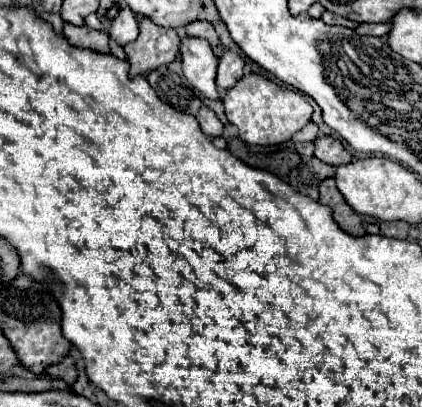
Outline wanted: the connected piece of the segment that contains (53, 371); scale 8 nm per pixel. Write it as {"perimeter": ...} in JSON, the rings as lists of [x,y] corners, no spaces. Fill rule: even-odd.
{"perimeter":[[[64,357],[58,365],[50,365],[46,369],[46,373],[52,377],[64,379],[68,385],[72,385],[76,381],[76,367],[74,367],[74,361],[70,357]]]}

